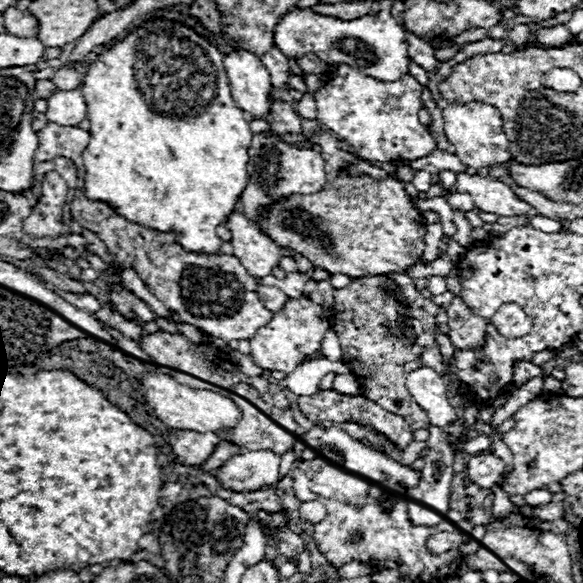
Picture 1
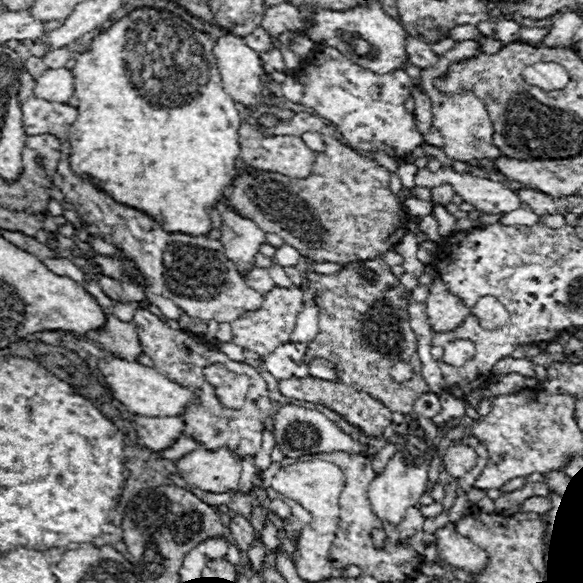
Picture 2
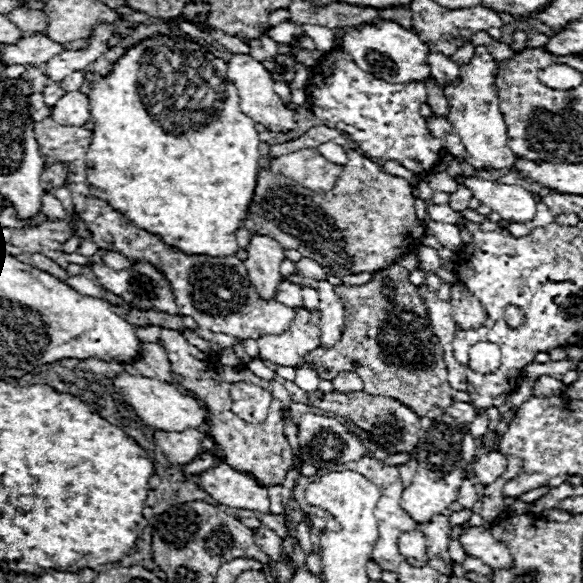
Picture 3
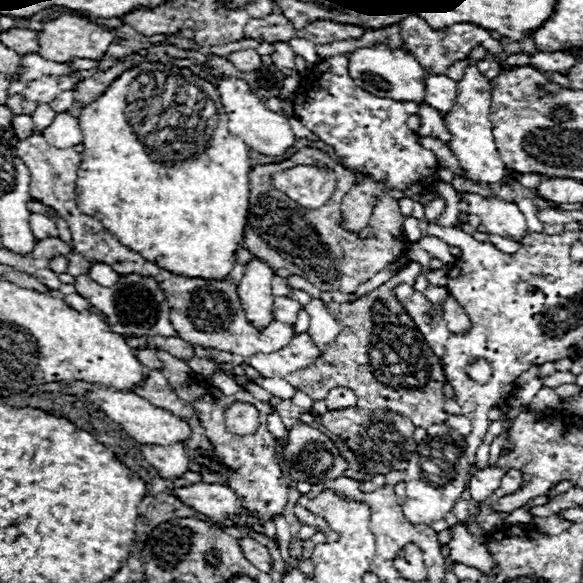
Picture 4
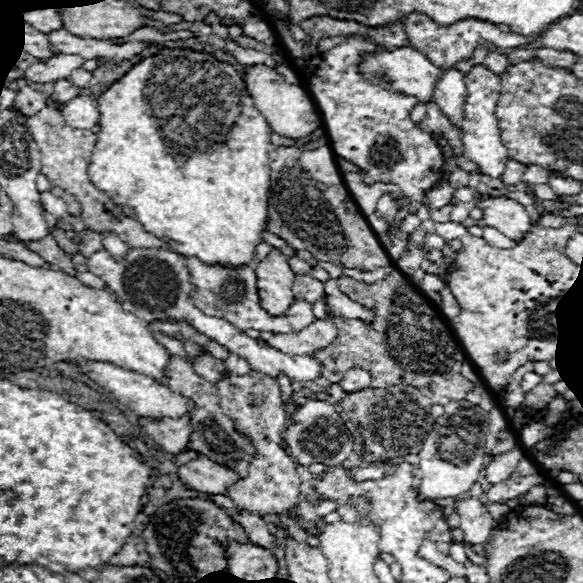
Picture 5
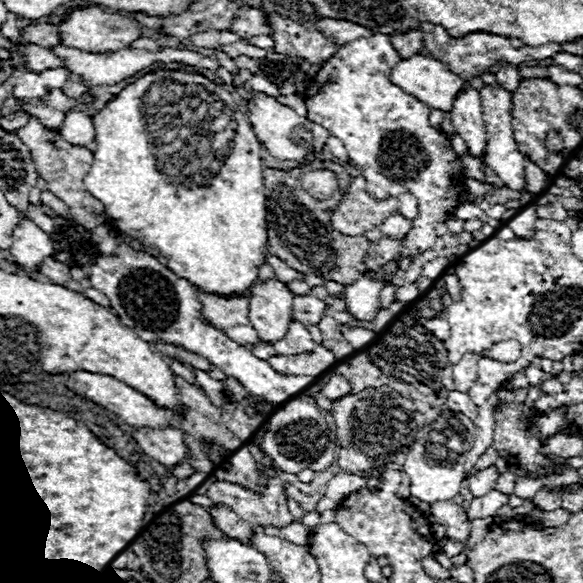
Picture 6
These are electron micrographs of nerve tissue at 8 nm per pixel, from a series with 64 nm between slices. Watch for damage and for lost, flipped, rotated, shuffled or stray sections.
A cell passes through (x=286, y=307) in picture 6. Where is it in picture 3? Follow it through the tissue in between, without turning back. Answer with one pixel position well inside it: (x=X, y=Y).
(x=264, y=258)

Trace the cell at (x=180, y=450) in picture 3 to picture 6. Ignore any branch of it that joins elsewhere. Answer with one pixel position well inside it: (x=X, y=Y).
(x=166, y=445)

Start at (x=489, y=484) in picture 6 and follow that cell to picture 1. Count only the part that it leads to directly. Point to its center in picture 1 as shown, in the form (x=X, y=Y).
(x=479, y=470)

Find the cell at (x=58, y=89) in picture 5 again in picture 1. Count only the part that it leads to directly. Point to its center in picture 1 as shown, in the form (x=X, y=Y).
(x=44, y=89)

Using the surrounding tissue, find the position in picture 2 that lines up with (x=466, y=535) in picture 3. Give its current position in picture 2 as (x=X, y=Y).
(x=434, y=529)

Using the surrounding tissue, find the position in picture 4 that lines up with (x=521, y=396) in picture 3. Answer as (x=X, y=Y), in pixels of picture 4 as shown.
(x=514, y=408)

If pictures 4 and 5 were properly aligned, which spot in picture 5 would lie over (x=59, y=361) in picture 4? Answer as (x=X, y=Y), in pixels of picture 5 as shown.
(x=70, y=340)

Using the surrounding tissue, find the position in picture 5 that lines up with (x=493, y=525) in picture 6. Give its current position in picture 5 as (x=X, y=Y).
(x=508, y=515)

